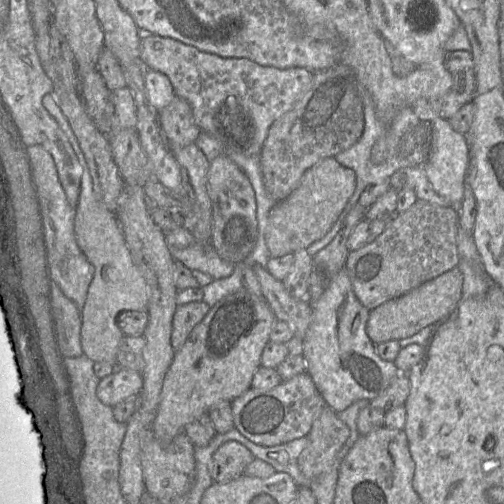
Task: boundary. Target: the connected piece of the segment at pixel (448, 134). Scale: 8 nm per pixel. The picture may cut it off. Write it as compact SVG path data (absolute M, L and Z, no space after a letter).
M436 118L430 122L432 126L431 151L423 166L433 189L446 200L448 205L459 212L469 166L467 138L464 134L454 130L448 119Z

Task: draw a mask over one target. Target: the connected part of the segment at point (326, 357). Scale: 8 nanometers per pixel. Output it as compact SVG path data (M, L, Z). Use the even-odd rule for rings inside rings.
M345 267L336 274L320 298L310 305L312 317L303 339L303 357L306 372L311 376L327 406L337 413L357 400L372 400L381 394L400 372L393 361L380 358L375 350L375 344L367 335L366 324L370 310L355 295Z

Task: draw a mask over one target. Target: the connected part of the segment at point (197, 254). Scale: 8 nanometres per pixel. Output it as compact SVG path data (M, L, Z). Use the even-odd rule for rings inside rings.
M194 241L184 249L169 247L172 258L180 261L189 270L198 270L210 275L213 279L229 277L235 266L223 260L210 244Z

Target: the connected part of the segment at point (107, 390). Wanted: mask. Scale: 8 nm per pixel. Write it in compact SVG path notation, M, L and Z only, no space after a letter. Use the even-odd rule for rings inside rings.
M115 368L114 372L100 380L97 396L105 405L114 407L127 398L138 397L142 387L142 372Z

